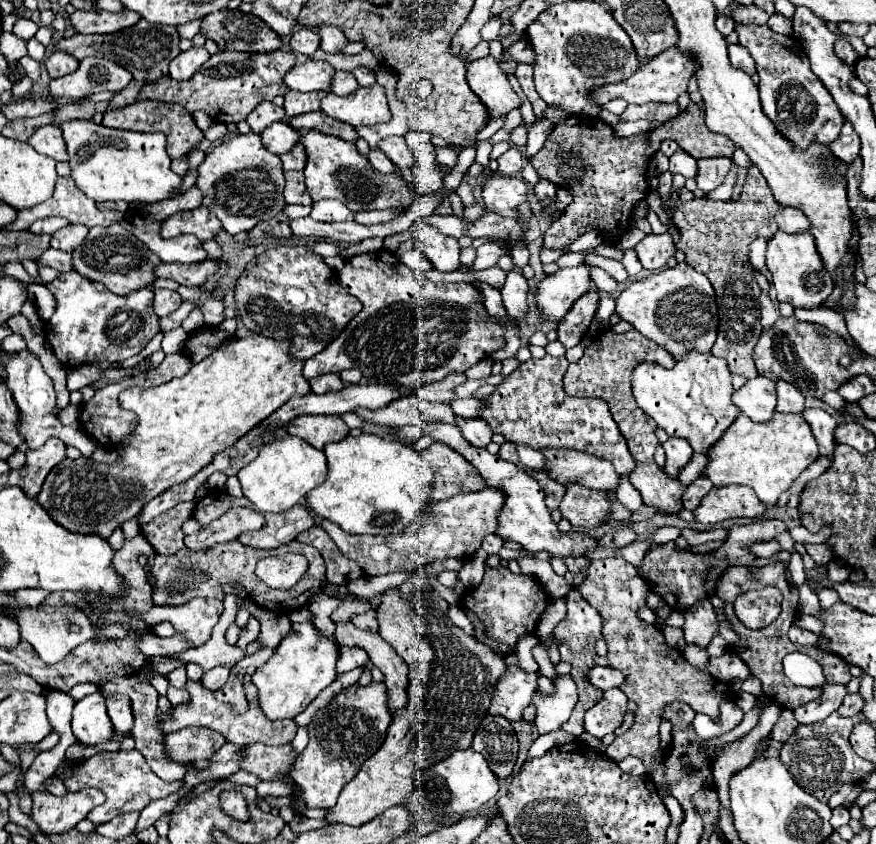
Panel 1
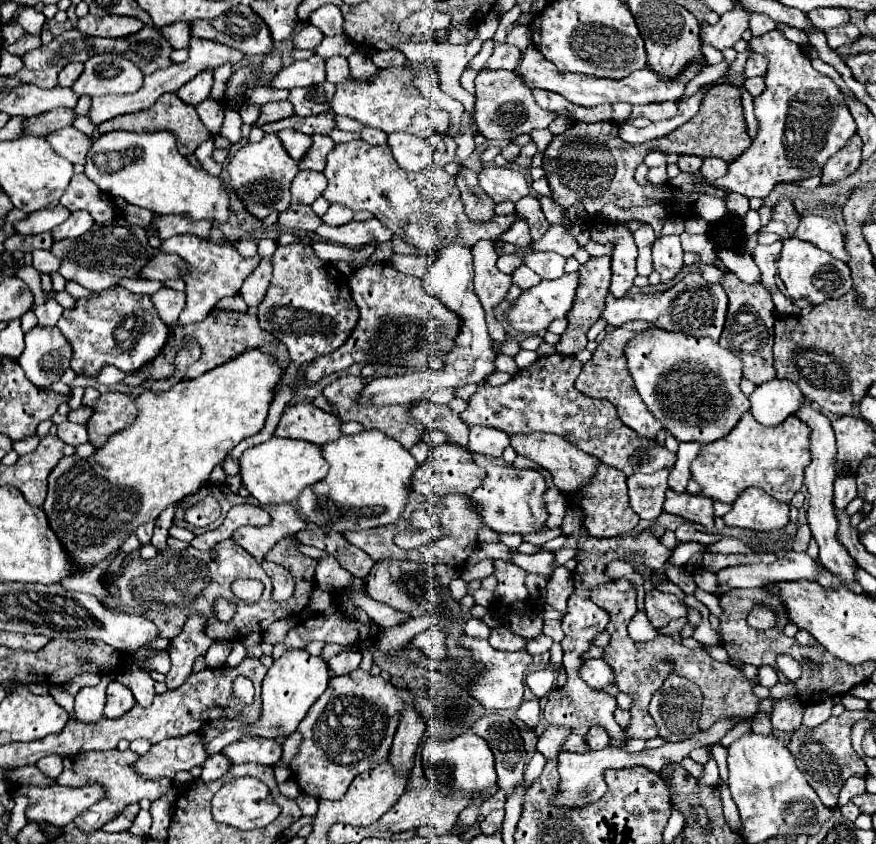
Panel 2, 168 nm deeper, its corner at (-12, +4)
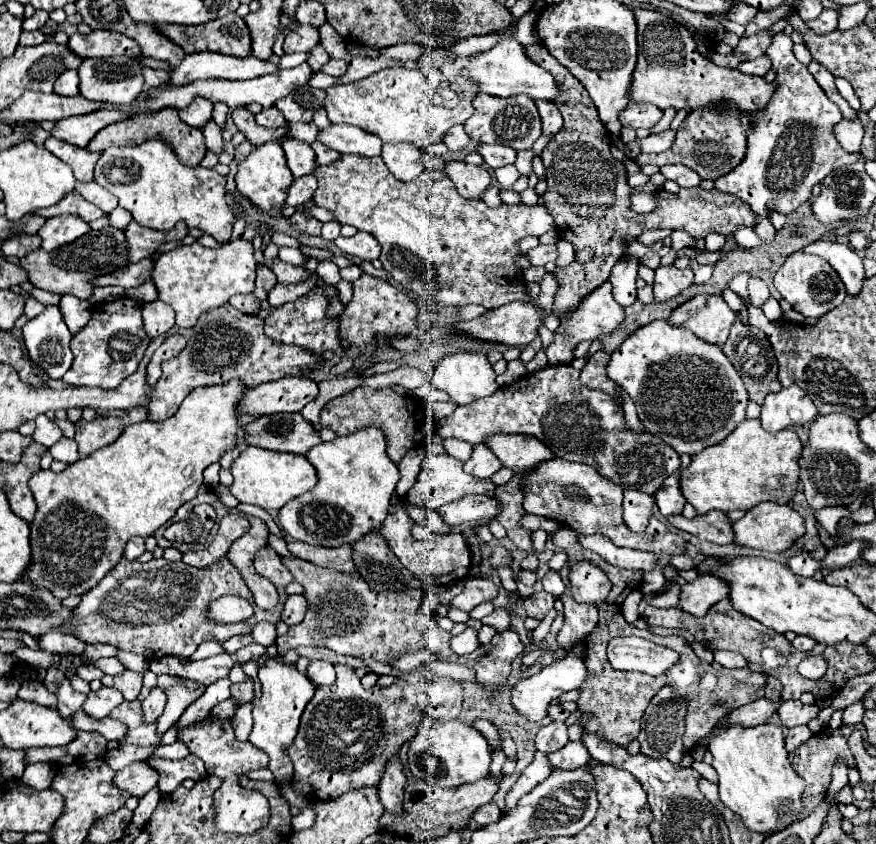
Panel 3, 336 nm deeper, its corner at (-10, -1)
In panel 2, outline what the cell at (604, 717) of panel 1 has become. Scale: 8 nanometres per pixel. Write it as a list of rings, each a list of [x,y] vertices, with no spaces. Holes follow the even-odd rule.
[[[591,727],[589,733],[585,735],[585,745],[587,745],[587,749],[591,749],[591,751],[597,751],[597,749],[607,747],[607,741],[609,741],[609,737],[607,737],[607,733],[605,733],[603,727],[599,727],[599,729]]]

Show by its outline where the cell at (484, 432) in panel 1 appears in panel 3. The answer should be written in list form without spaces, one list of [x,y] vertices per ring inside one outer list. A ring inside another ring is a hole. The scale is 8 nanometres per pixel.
[[[487,444],[473,446],[471,458],[465,462],[465,472],[477,478],[491,478],[499,468],[503,468],[503,464]]]

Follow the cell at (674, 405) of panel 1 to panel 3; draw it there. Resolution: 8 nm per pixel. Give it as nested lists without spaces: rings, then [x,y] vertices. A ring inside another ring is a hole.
[[[655,320],[635,330],[611,354],[611,360],[607,364],[607,374],[631,396],[645,430],[659,436],[679,454],[695,456],[703,448],[719,444],[737,428],[739,422],[745,420],[745,408],[749,396],[741,376],[727,360],[727,356],[721,352],[721,348],[697,338],[689,330],[671,326],[665,320]]]

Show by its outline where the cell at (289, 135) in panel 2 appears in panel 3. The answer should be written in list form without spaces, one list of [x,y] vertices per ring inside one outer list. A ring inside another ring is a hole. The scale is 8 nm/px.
[[[285,138],[281,142],[283,150],[285,150],[285,158],[287,158],[287,166],[293,172],[295,178],[305,176],[305,174],[313,174],[315,170],[315,152],[311,150],[311,146],[307,142],[301,142],[297,138]]]

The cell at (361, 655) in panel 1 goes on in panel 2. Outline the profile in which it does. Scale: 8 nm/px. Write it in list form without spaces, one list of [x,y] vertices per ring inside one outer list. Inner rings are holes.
[[[341,651],[337,653],[335,657],[331,657],[327,661],[327,667],[333,675],[347,675],[349,671],[357,669],[359,667],[359,661],[361,661],[361,653],[355,653],[355,651]]]

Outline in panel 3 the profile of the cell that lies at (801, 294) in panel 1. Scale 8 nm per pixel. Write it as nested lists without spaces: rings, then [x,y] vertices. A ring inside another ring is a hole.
[[[801,250],[793,252],[785,258],[785,262],[777,270],[773,282],[775,282],[775,288],[781,292],[781,296],[793,306],[793,310],[797,310],[809,318],[817,318],[817,316],[823,316],[825,312],[831,312],[847,298],[845,284],[841,284],[841,278],[831,268],[831,264],[827,260],[823,260],[821,256],[805,254]]]

